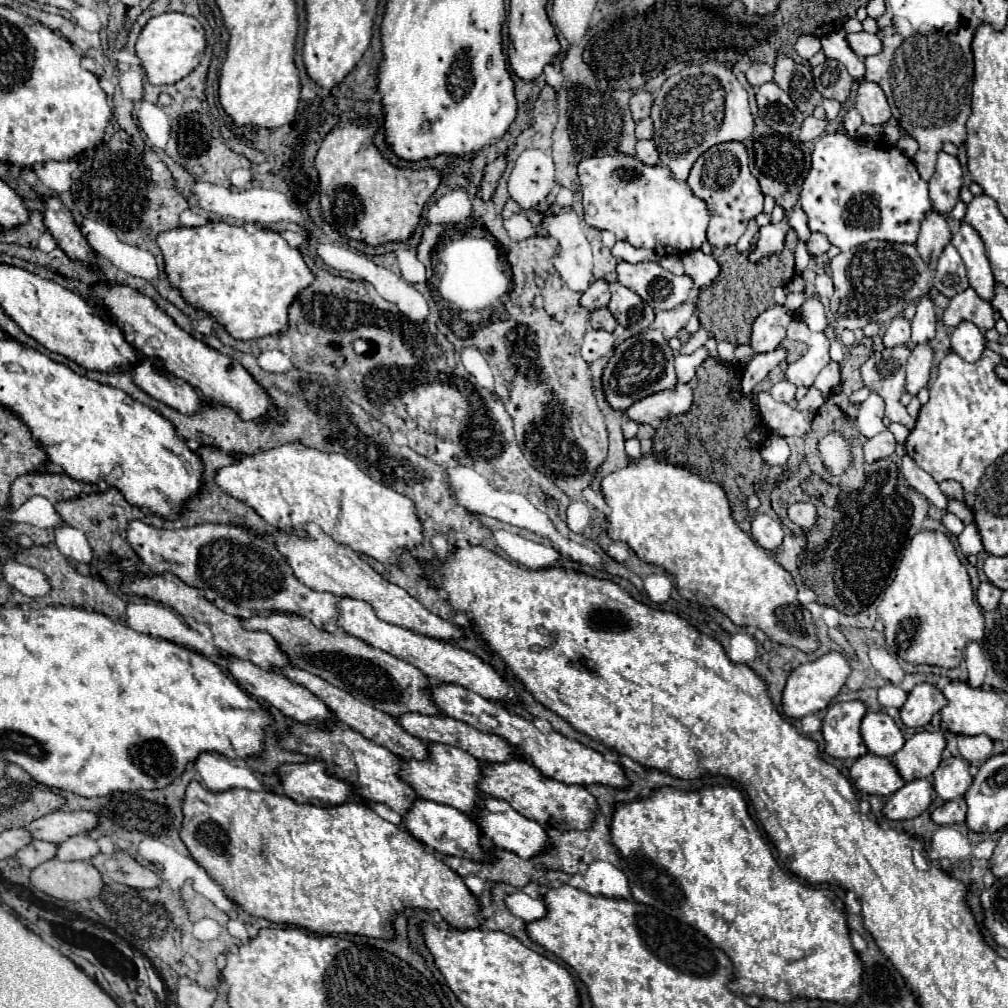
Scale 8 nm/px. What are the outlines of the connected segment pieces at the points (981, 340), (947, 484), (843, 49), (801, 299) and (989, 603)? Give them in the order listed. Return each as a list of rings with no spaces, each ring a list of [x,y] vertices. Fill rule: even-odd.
[[[961,322],[951,334],[951,348],[967,362],[977,362],[987,350],[985,336],[973,322]]]
[[[945,480],[945,482],[939,484],[939,488],[941,488],[941,492],[943,492],[945,496],[951,496],[951,498],[963,500],[963,488],[961,488],[959,482],[955,482],[955,480]]]
[[[835,30],[835,32],[827,34],[827,36],[823,36],[821,44],[823,44],[821,48],[825,50],[827,58],[839,60],[847,68],[847,72],[851,74],[855,84],[863,84],[865,82],[865,62],[849,48],[845,30]]]
[[[803,292],[790,293],[787,296],[787,300],[783,306],[787,308],[787,310],[791,310],[792,312],[796,311],[808,298],[808,294]]]
[[[981,582],[977,590],[977,600],[983,608],[995,610],[999,606],[999,598],[1001,598],[1001,590],[997,586],[993,586],[991,582]]]

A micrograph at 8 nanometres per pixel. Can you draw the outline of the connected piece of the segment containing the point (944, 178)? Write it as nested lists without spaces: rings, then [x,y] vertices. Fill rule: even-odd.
[[[939,152],[935,174],[929,180],[929,196],[937,212],[941,214],[951,212],[951,208],[959,200],[961,182],[963,182],[963,168],[959,160],[951,154]]]

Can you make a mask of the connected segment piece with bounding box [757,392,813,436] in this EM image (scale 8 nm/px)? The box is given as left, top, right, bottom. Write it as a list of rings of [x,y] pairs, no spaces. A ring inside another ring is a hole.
[[[767,392],[757,396],[759,412],[765,424],[779,436],[805,436],[811,428],[811,414],[793,410],[791,406],[781,406]]]

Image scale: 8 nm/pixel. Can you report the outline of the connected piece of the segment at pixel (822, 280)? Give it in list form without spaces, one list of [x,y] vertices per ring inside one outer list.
[[[819,274],[815,278],[815,290],[817,290],[817,294],[821,298],[831,298],[833,296],[833,282],[831,282],[831,278],[827,278],[825,274]]]

